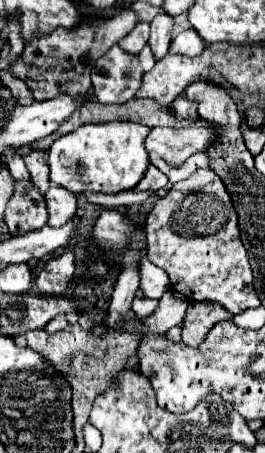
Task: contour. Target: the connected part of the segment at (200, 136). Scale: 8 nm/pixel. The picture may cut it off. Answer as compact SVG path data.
M151 128L145 140L147 152L159 154L169 166L181 166L197 152L207 152L219 144L221 134L215 128Z

